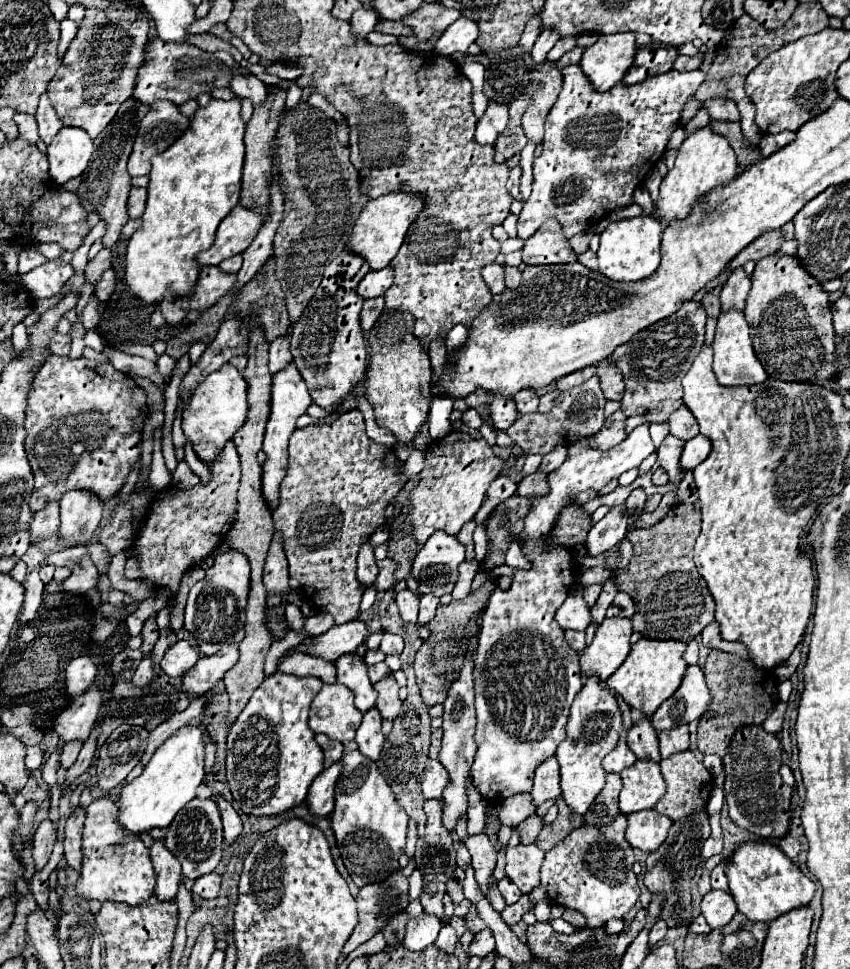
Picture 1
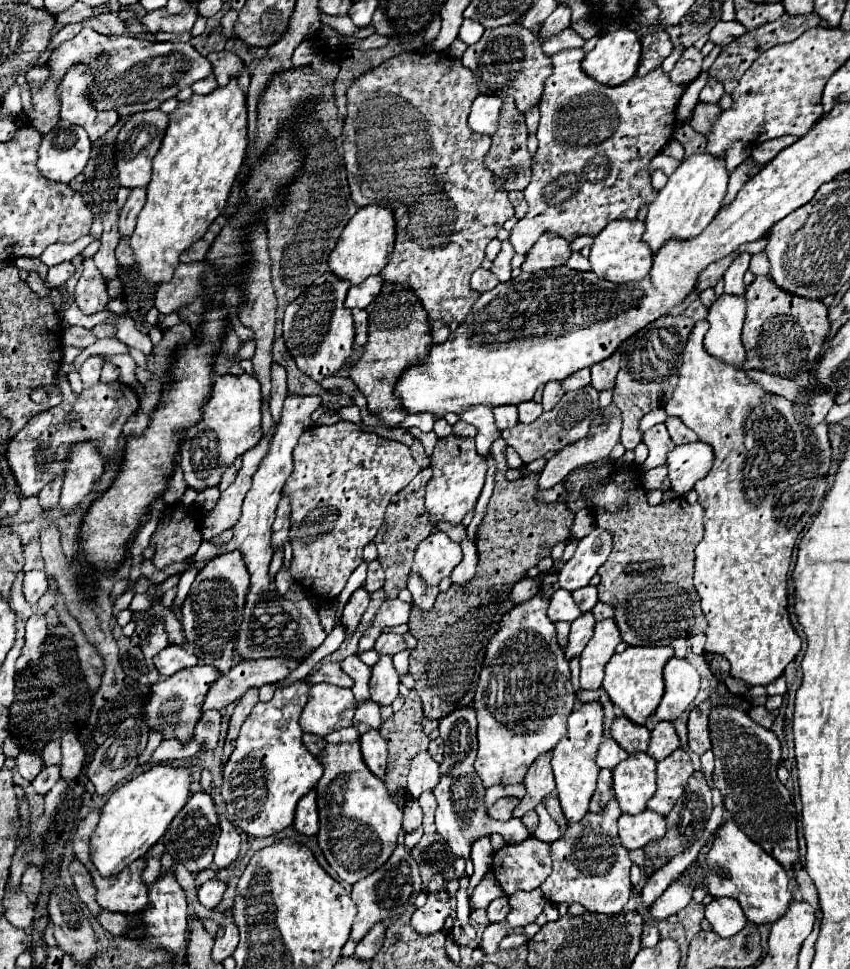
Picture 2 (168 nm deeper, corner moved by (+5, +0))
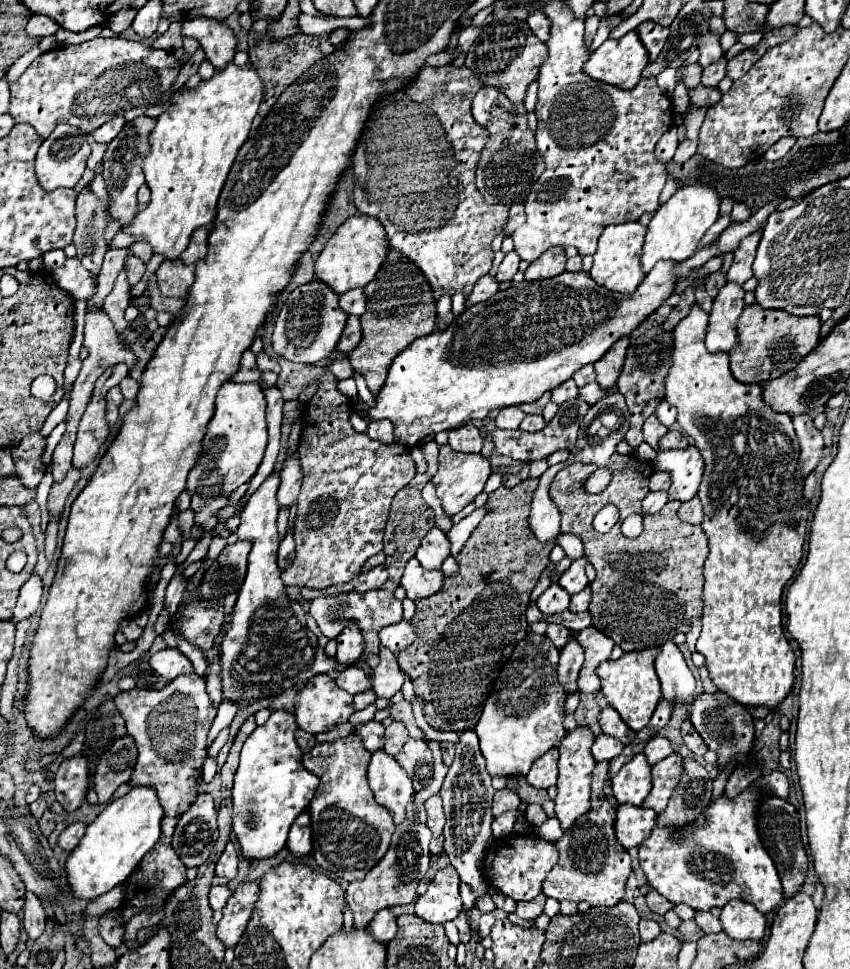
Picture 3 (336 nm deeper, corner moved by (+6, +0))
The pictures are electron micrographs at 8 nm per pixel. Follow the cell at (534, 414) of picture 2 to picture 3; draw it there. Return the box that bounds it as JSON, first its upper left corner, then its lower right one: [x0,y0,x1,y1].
[521,415,545,431]

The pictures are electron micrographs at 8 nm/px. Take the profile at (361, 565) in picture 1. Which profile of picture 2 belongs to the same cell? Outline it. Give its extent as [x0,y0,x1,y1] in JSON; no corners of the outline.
[340,589,370,635]

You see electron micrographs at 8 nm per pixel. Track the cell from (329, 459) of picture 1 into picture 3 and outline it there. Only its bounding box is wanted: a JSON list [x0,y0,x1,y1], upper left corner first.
[281,373,417,589]

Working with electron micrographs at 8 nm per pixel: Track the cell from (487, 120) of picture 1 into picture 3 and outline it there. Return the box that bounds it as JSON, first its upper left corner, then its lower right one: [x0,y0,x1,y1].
[473,87,499,125]

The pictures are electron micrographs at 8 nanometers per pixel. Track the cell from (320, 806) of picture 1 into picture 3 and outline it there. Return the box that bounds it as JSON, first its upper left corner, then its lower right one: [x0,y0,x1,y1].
[287,811,311,855]

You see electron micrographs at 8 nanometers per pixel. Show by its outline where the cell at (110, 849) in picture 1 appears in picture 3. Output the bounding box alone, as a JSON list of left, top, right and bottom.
[57,823,87,853]

